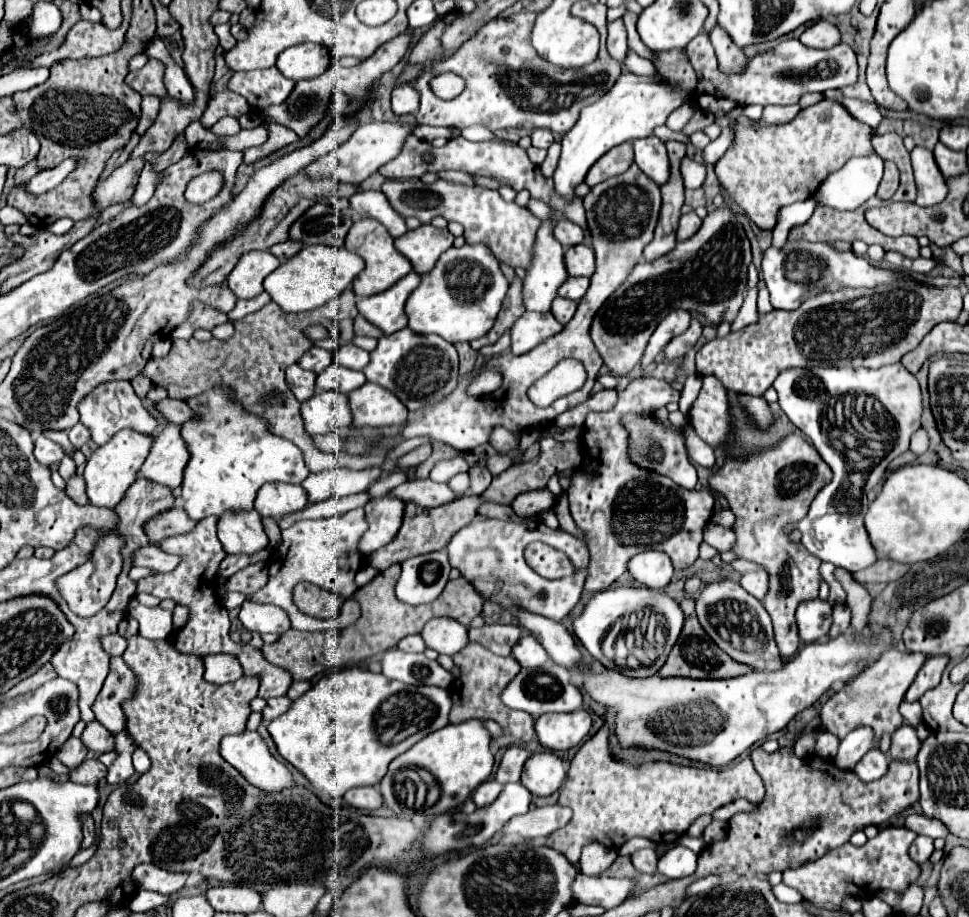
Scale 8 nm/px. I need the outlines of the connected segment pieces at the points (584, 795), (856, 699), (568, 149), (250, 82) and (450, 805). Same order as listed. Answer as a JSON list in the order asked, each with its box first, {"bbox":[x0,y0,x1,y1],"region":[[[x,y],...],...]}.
[{"bbox":[547,726,765,868],"region":[[[603,726],[593,738],[589,738],[575,754],[571,760],[571,768],[567,774],[565,784],[559,790],[559,806],[569,806],[573,810],[573,818],[569,824],[557,832],[553,832],[547,838],[547,846],[553,850],[559,850],[561,854],[567,856],[567,860],[579,868],[579,858],[583,846],[591,842],[599,842],[601,846],[609,850],[619,850],[627,840],[641,836],[649,838],[653,842],[675,842],[679,840],[691,822],[701,816],[701,814],[711,814],[719,806],[735,800],[735,798],[747,798],[753,804],[759,804],[765,796],[765,786],[759,774],[753,768],[753,762],[749,756],[745,756],[739,764],[725,766],[723,770],[719,768],[691,768],[691,766],[681,766],[681,764],[671,764],[671,762],[647,762],[647,764],[629,764],[623,760],[615,760],[609,752],[609,726]]]},{"bbox":[821,648,925,744],"region":[[[897,648],[887,650],[881,654],[881,658],[867,666],[863,674],[849,680],[839,692],[835,692],[821,708],[821,726],[835,734],[839,740],[843,740],[849,732],[853,732],[857,726],[869,726],[875,732],[875,744],[881,740],[883,734],[891,734],[901,722],[903,716],[899,714],[899,704],[911,686],[913,678],[917,676],[919,668],[925,662],[925,654],[913,654],[913,652],[899,652]]]},{"bbox":[553,72,689,204],"region":[[[631,72],[621,74],[615,86],[603,98],[583,108],[577,124],[563,136],[561,158],[553,174],[555,194],[569,204],[575,198],[575,186],[585,180],[585,174],[589,172],[589,168],[605,152],[609,152],[611,148],[623,142],[653,136],[653,130],[657,126],[663,126],[669,114],[687,100],[689,100],[689,92],[671,90],[661,76],[649,78],[649,76],[635,76]]]},{"bbox":[229,66,295,110],"region":[[[275,66],[267,70],[235,72],[229,80],[229,90],[247,98],[253,110],[263,110],[271,104],[281,104],[293,90],[295,82],[285,78]]]},{"bbox":[380,720,493,814],"region":[[[467,720],[463,724],[447,724],[445,728],[431,732],[427,738],[423,738],[421,742],[417,742],[413,748],[409,748],[407,752],[403,752],[401,756],[397,756],[393,762],[389,764],[388,772],[380,782],[380,791],[382,796],[395,796],[394,794],[394,775],[399,768],[407,768],[411,764],[431,772],[439,786],[441,786],[441,798],[435,804],[435,812],[431,814],[443,814],[449,810],[459,808],[469,796],[471,792],[483,784],[493,770],[493,754],[489,750],[489,734],[483,728],[481,720]]]}]

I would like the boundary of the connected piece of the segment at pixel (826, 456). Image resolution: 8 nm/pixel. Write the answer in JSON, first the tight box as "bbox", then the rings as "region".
{"bbox":[773,364,921,572],"region":[[[903,364],[883,366],[879,370],[867,368],[789,368],[783,370],[773,388],[779,394],[779,406],[789,416],[789,420],[811,438],[815,450],[833,470],[833,480],[821,488],[815,496],[807,518],[799,524],[789,524],[785,527],[787,534],[799,530],[803,534],[803,546],[821,558],[823,562],[831,562],[837,568],[845,568],[849,572],[857,572],[875,564],[875,550],[867,538],[867,530],[863,526],[863,516],[867,512],[867,492],[875,488],[881,476],[887,470],[887,464],[909,450],[909,440],[913,432],[921,426],[921,390],[917,378],[905,370]]]}

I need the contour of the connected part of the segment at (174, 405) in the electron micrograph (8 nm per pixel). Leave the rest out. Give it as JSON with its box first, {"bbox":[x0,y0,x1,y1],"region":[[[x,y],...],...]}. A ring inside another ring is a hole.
{"bbox":[151,398,193,424],"region":[[[165,398],[165,400],[161,400],[161,402],[151,402],[151,406],[153,406],[163,418],[167,418],[167,420],[173,422],[173,424],[183,424],[183,422],[187,422],[187,420],[193,416],[191,408],[189,408],[185,402],[173,400],[173,398]]]}

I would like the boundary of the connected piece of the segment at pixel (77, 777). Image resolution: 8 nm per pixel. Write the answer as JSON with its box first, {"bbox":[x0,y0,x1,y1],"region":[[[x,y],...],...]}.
{"bbox":[69,758,107,786],"region":[[[87,758],[77,770],[73,770],[69,774],[71,782],[75,782],[75,784],[91,784],[91,786],[97,786],[99,780],[103,780],[105,776],[107,776],[107,768],[95,758]]]}

